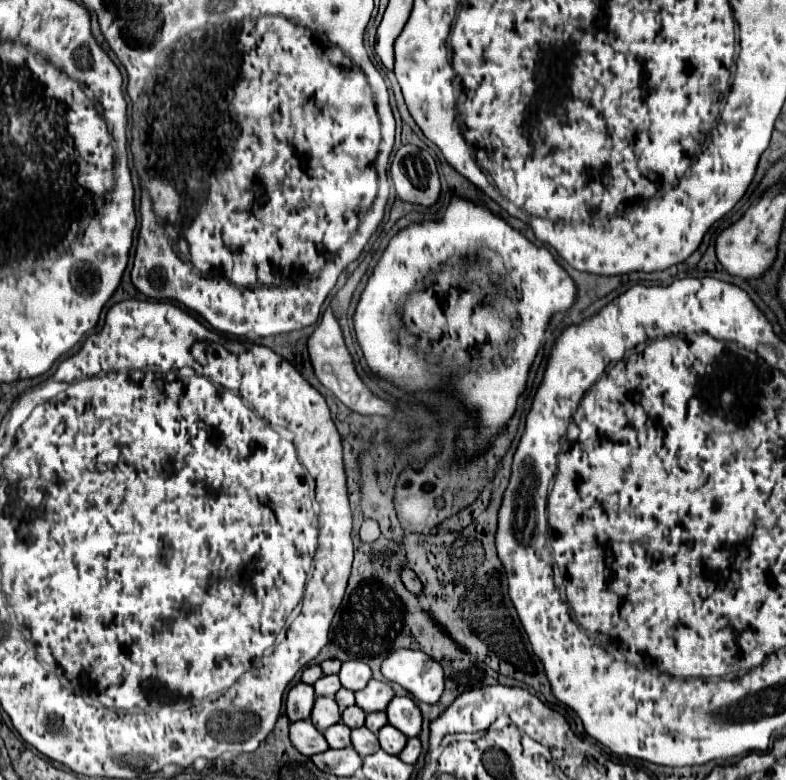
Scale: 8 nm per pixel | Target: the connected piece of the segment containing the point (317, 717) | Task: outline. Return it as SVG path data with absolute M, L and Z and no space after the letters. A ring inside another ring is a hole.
M317 698L311 720L315 728L319 728L319 732L325 732L329 726L341 722L341 712L339 712L337 702L333 698Z

